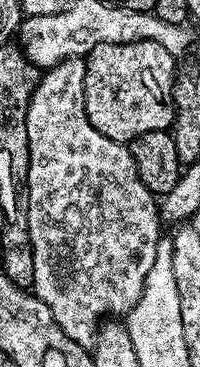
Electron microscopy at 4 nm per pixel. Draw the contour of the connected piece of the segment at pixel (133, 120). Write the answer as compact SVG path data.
M155 41L100 43L84 60L83 109L95 129L126 145L148 131L169 131L173 125L175 57Z

